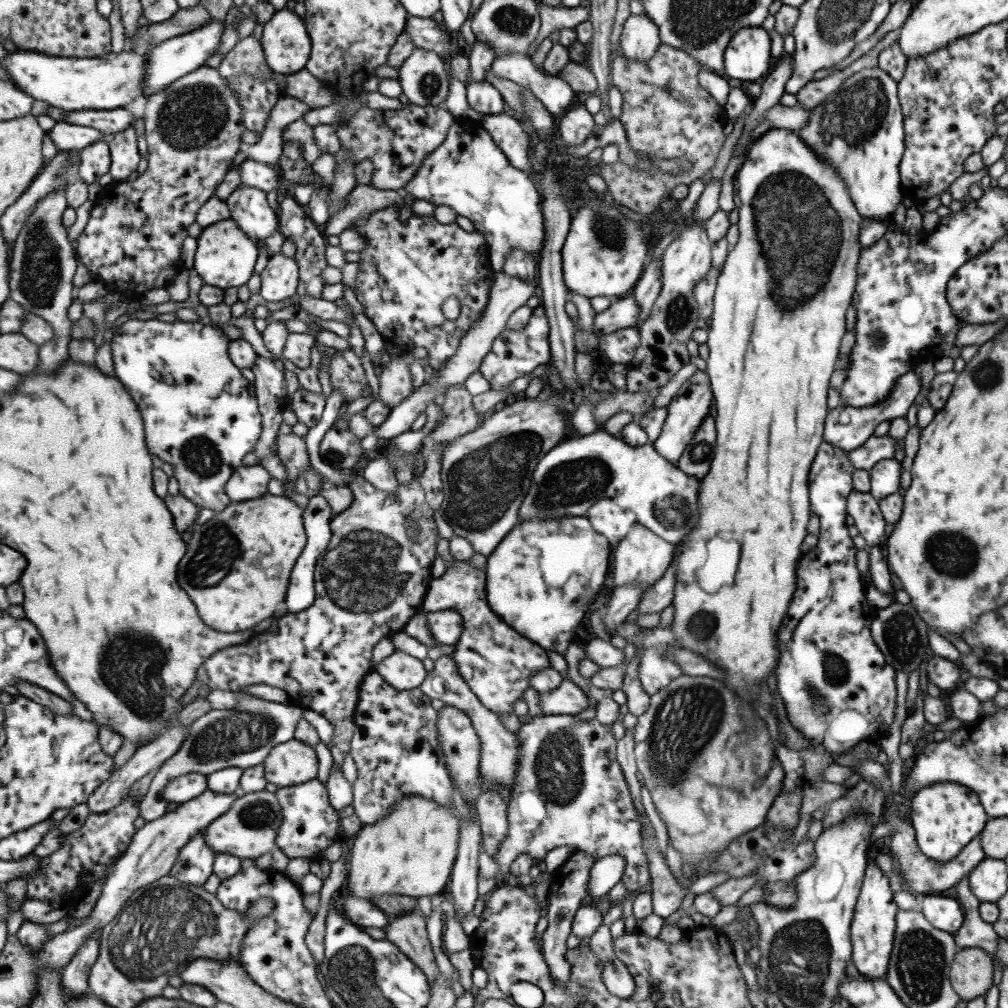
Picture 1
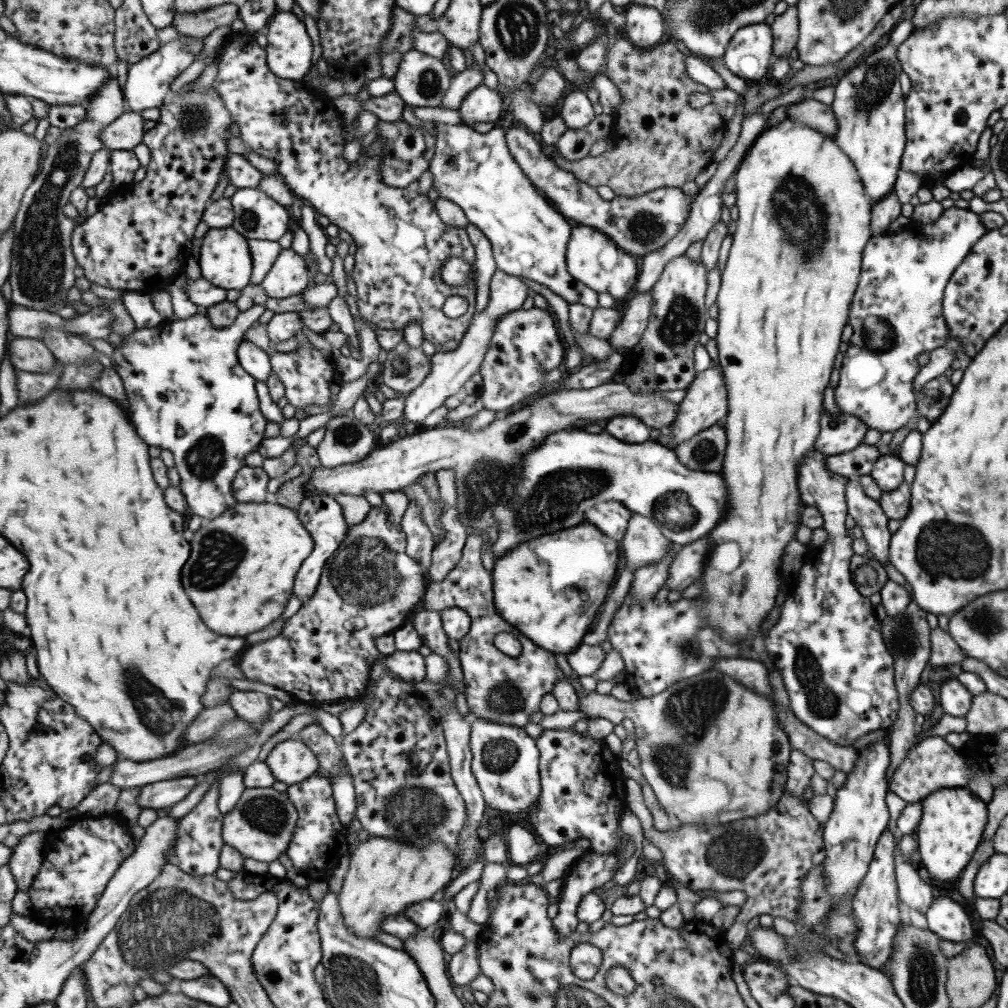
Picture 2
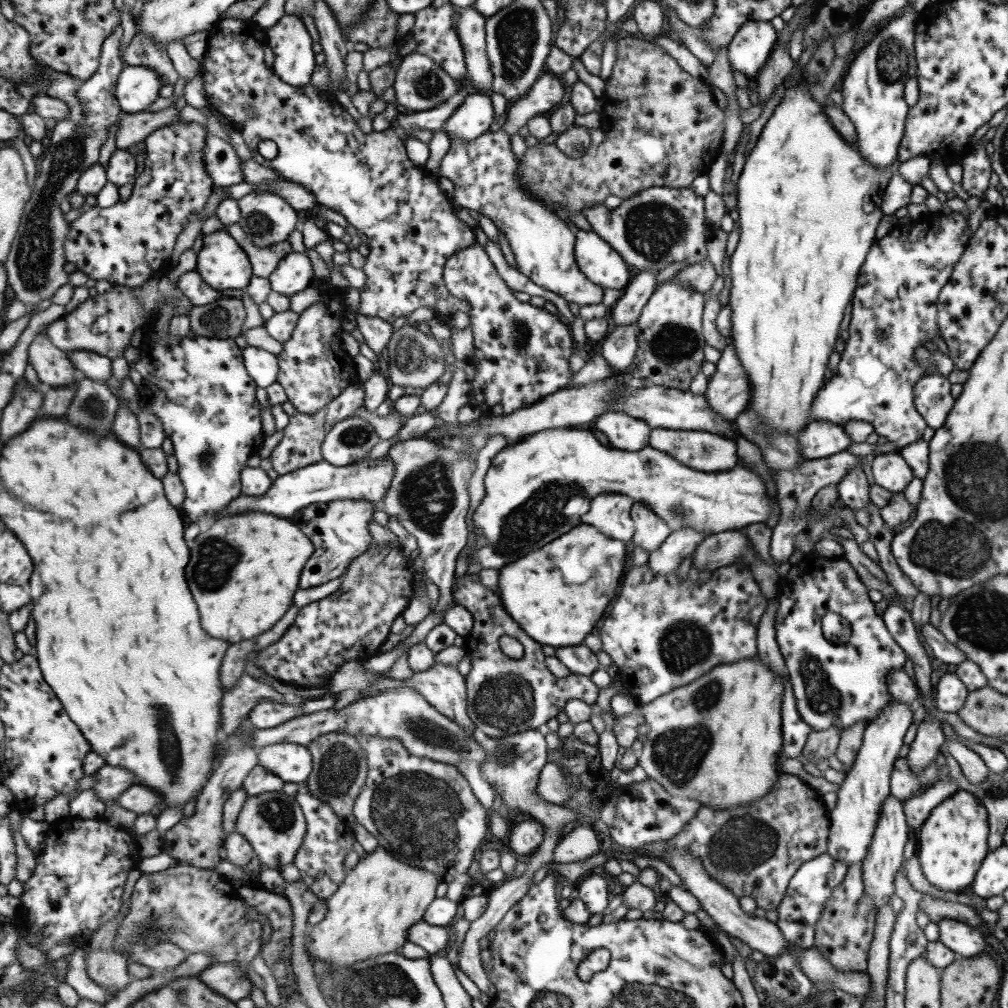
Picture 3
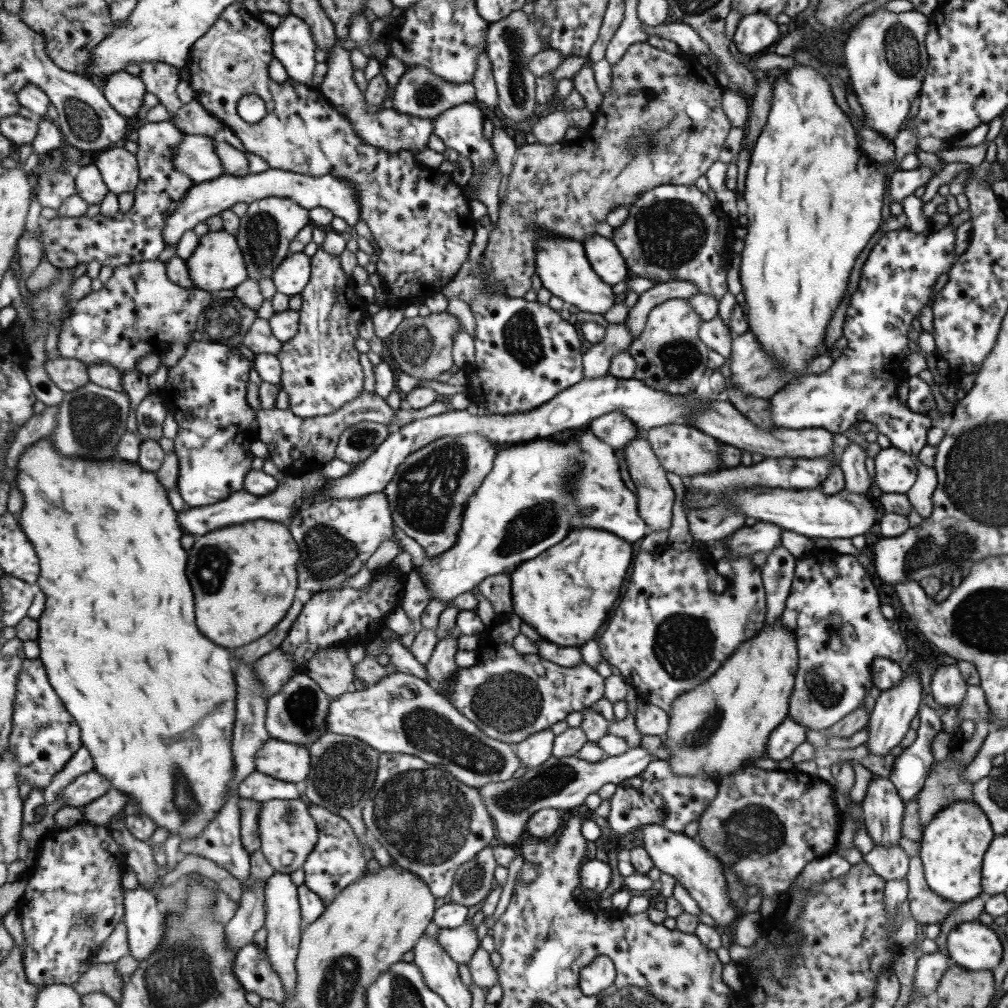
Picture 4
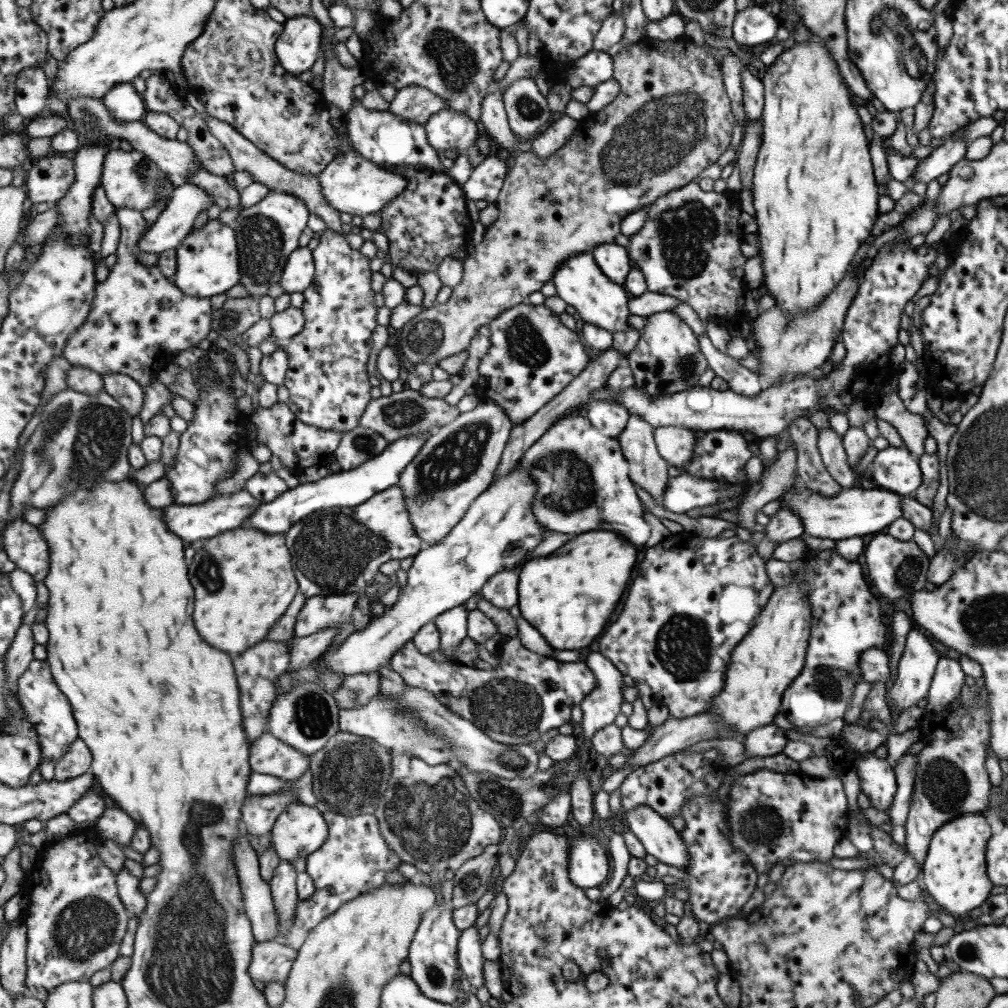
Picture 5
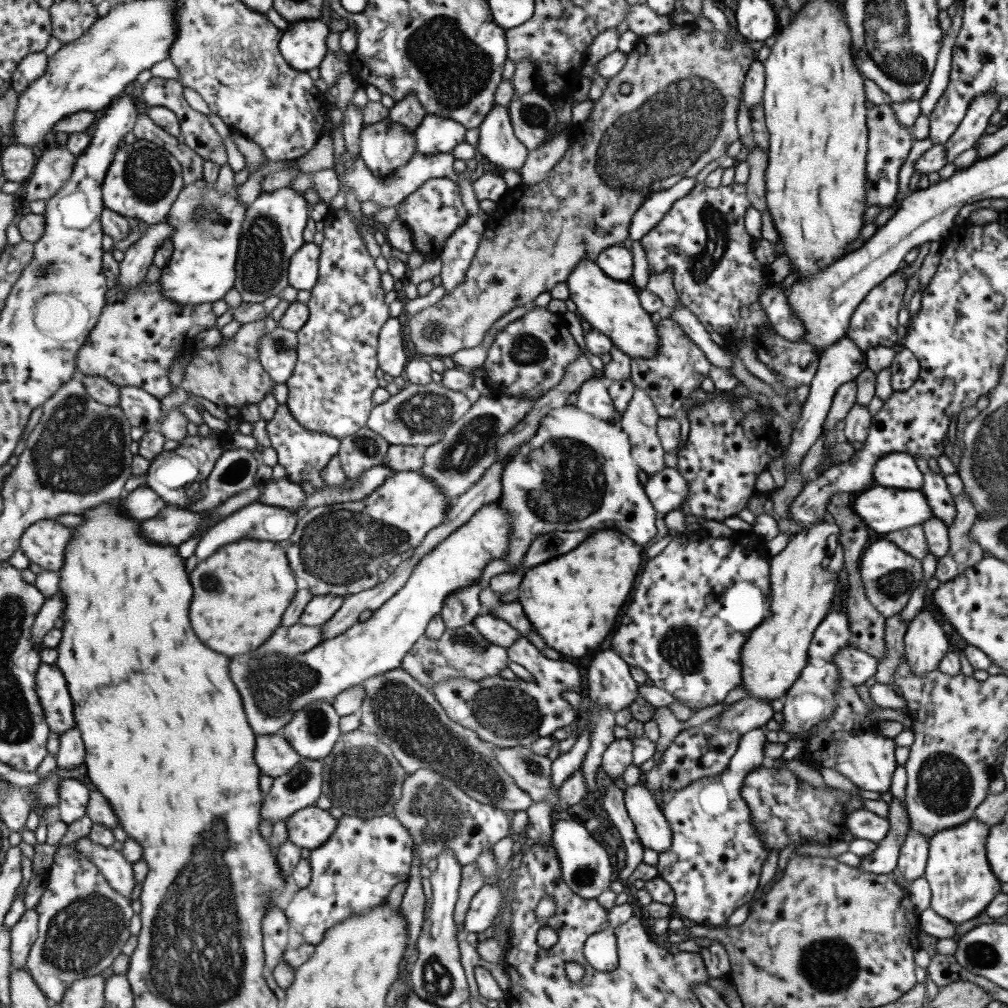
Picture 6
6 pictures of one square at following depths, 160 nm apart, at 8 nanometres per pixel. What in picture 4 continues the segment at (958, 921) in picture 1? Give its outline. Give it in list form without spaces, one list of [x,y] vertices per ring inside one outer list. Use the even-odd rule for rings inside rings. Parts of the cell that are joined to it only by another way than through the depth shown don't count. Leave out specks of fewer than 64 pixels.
[[[977,920],[954,926],[947,932],[945,942],[951,963],[970,971],[991,971],[1003,952],[993,927]]]

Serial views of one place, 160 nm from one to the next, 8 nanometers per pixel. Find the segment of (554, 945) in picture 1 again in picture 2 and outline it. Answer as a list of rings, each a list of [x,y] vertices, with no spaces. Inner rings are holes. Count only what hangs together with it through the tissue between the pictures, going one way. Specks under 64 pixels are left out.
[[[593,852],[583,853],[561,876],[562,885],[557,898],[556,916],[551,925],[558,936],[568,936],[577,926],[576,908],[580,898],[599,888],[612,878],[616,866],[615,855],[601,855]]]

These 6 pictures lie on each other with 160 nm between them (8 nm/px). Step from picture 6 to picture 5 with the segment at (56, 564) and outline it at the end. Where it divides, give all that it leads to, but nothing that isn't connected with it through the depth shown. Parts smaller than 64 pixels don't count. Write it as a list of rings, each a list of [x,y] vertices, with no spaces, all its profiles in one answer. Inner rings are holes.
[[[25,519],[14,520],[4,532],[4,552],[8,558],[37,581],[45,580],[49,574],[52,557],[48,539],[39,525]]]

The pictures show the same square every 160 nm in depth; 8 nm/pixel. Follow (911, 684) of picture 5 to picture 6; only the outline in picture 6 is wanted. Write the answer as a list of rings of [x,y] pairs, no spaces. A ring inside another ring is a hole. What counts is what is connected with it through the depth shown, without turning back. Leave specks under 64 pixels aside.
[[[924,607],[907,624],[903,650],[911,675],[921,677],[938,668],[950,646],[941,624],[933,617],[935,608]]]

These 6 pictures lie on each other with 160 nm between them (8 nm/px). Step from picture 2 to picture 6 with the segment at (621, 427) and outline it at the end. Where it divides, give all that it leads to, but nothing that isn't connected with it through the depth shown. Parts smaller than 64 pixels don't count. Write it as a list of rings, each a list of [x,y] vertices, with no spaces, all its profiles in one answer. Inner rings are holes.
[[[603,377],[583,382],[571,402],[583,412],[599,420],[616,422],[620,419],[620,414],[614,409],[605,384]]]

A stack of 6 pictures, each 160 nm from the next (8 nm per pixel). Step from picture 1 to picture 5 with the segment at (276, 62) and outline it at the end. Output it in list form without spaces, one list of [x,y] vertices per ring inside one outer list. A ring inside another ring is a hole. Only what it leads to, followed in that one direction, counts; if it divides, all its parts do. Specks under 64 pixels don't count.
[[[307,15],[290,18],[284,25],[284,32],[276,42],[276,53],[280,57],[281,64],[298,76],[315,66],[322,48],[323,26],[315,17]]]

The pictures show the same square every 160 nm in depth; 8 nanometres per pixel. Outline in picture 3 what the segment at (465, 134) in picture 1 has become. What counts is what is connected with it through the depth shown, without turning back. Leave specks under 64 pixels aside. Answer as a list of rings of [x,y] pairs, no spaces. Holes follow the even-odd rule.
[[[544,71],[537,80],[531,85],[531,88],[517,100],[511,101],[505,108],[504,120],[501,129],[483,133],[476,139],[464,141],[461,139],[450,139],[449,149],[445,156],[439,162],[438,177],[444,177],[453,184],[453,194],[451,199],[454,205],[467,209],[473,215],[481,214],[486,216],[497,228],[497,231],[503,233],[509,250],[514,256],[516,270],[523,276],[527,276],[533,284],[537,284],[565,299],[566,303],[575,303],[579,306],[589,306],[591,304],[601,303],[604,289],[587,280],[586,276],[581,274],[574,261],[574,230],[565,224],[554,212],[541,206],[533,198],[529,198],[521,188],[519,188],[519,177],[517,174],[518,160],[511,153],[510,134],[517,133],[517,129],[526,123],[528,118],[539,115],[553,108],[563,98],[564,84],[561,82],[559,75]]]

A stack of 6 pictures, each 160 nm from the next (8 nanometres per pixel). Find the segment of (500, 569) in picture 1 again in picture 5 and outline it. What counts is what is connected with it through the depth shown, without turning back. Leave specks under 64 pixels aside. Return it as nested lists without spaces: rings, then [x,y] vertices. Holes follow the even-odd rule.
[[[585,532],[571,538],[563,548],[555,550],[551,556],[526,560],[518,569],[518,599],[516,602],[520,617],[524,618],[553,650],[579,650],[588,646],[597,636],[602,635],[607,620],[613,612],[613,602],[619,598],[628,586],[637,552],[628,540],[614,532]]]

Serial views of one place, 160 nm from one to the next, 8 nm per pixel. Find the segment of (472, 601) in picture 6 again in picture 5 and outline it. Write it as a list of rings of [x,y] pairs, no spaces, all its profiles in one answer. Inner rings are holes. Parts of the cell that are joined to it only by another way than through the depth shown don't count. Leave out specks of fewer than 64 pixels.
[[[464,603],[454,606],[451,610],[437,615],[431,622],[439,633],[439,653],[451,655],[459,642],[466,636],[466,616]]]

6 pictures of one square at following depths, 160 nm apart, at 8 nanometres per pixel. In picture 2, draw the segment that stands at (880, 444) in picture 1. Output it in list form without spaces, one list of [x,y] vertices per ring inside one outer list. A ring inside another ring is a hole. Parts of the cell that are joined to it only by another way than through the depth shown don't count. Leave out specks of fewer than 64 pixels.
[[[858,444],[853,450],[826,456],[828,471],[844,476],[846,479],[869,475],[873,463],[880,457],[877,445]]]

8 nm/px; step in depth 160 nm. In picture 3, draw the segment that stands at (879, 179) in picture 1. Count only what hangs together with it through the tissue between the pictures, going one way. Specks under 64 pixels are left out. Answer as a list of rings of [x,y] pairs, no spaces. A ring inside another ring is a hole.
[[[910,3],[909,10],[903,15],[898,14],[876,27],[850,55],[836,85],[842,96],[839,107],[853,123],[856,132],[853,147],[863,161],[869,162],[875,169],[893,165],[898,156],[908,111],[902,89],[905,81],[914,76],[915,70],[913,39],[916,14],[916,5]]]

